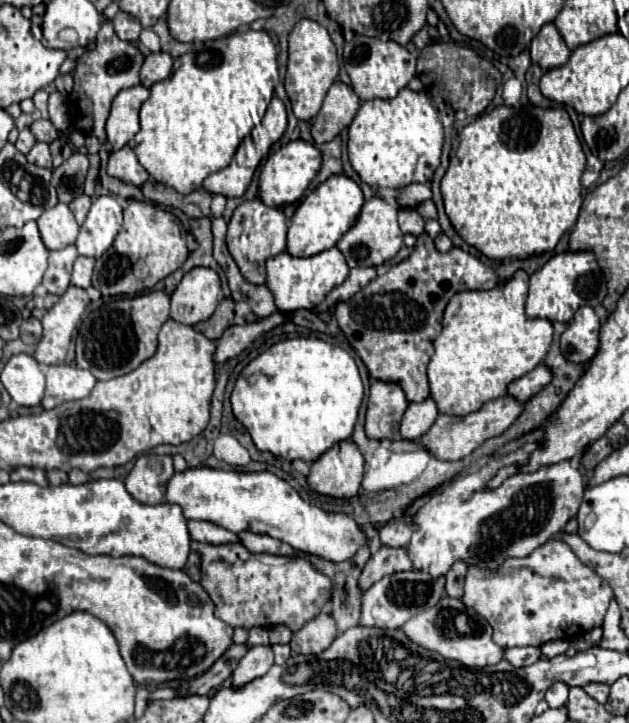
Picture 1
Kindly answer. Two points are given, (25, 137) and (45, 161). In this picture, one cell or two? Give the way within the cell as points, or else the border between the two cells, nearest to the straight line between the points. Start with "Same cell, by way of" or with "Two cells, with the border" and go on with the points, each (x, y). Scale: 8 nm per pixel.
Two cells, with the border (26, 154), (29, 153), (29, 151), (31, 151), (31, 149), (33, 148), (33, 145), (35, 145), (35, 143), (38, 142)

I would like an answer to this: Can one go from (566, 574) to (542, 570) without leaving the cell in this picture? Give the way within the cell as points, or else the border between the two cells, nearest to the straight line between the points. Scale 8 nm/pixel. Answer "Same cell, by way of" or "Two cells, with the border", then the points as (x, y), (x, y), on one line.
Same cell, by way of (556, 565)

